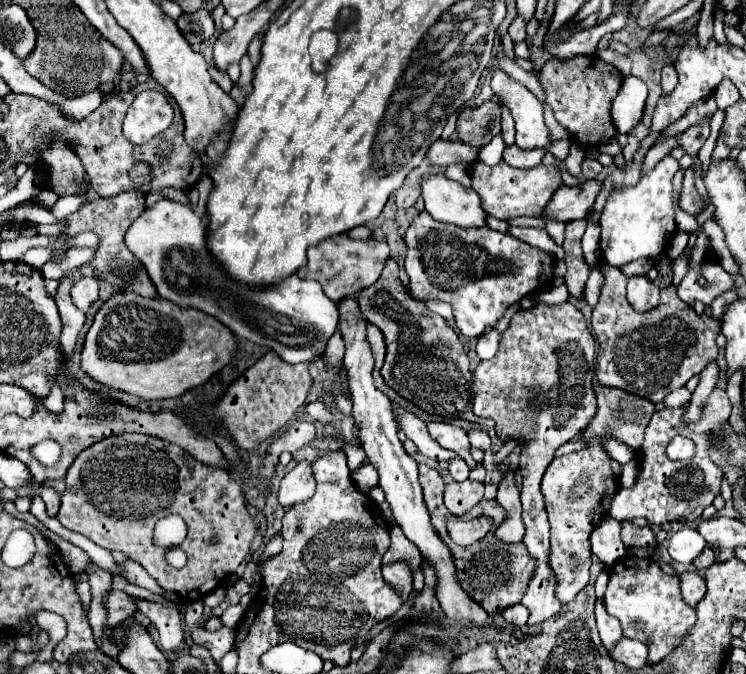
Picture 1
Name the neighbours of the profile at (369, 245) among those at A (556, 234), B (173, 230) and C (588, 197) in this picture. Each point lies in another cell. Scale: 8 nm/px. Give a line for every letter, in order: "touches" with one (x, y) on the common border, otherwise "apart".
A: apart
B: touches (320, 286)
C: apart

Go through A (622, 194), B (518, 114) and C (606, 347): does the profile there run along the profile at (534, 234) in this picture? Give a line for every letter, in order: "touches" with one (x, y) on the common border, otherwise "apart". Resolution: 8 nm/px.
A: apart
B: apart
C: apart

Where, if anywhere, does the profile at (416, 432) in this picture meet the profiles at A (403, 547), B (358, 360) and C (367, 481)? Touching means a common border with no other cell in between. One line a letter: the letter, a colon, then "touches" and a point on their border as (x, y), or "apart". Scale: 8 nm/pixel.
A: apart
B: touches (394, 416)
C: apart

